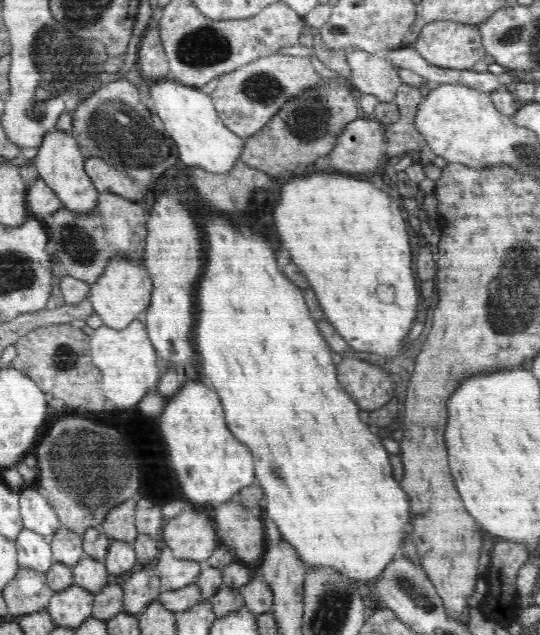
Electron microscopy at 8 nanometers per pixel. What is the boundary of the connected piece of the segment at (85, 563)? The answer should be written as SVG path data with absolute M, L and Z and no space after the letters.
M86 554L73 566L73 582L96 594L108 584L108 569L104 561L88 557Z

